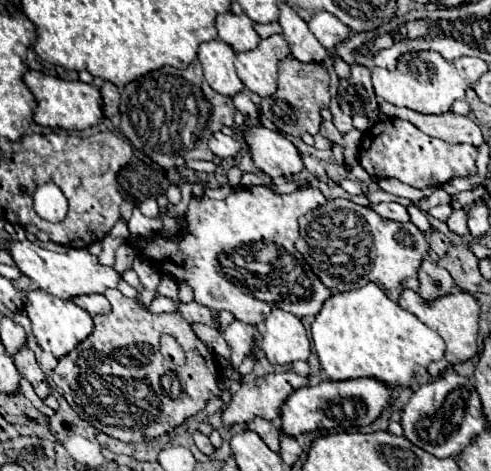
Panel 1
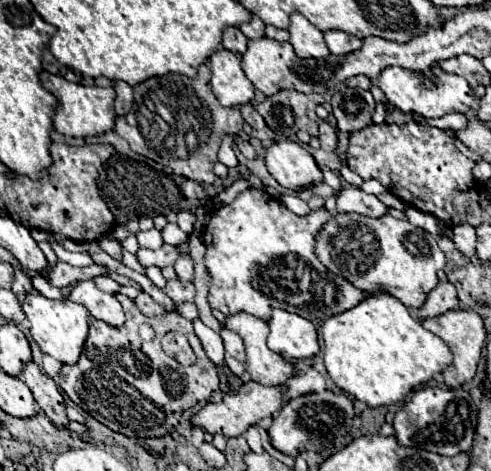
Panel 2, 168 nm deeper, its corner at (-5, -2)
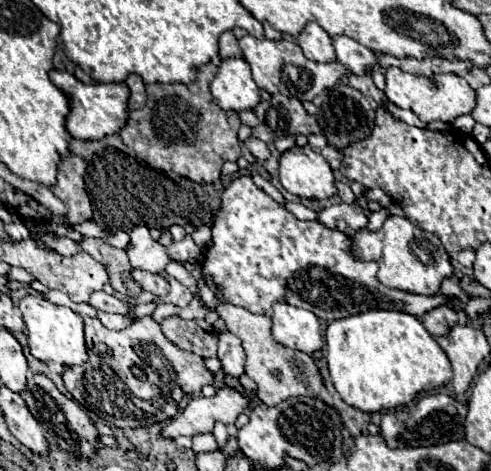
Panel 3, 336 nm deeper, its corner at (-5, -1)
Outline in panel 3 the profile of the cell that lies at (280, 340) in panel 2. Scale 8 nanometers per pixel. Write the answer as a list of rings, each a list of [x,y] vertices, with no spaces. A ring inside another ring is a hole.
[[[284,301],[274,305],[272,335],[278,343],[304,353],[314,353],[324,345],[320,319],[312,311],[288,305]]]

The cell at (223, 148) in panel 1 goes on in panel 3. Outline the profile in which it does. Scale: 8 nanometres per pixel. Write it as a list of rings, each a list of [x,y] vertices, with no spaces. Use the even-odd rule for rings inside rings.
[[[250,137],[244,141],[244,145],[250,149],[250,153],[256,157],[256,159],[268,159],[270,157],[270,149],[268,149],[268,143],[256,139],[256,137]]]

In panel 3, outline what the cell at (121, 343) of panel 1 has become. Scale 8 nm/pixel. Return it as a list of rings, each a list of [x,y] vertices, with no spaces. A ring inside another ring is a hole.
[[[150,315],[138,317],[128,329],[120,331],[110,331],[98,319],[84,317],[84,333],[90,359],[80,367],[66,367],[64,387],[80,405],[96,413],[108,425],[124,429],[162,423],[176,415],[178,403],[184,395],[200,395],[202,385],[212,383],[212,373],[204,367],[204,359],[172,345],[160,331],[160,325]]]

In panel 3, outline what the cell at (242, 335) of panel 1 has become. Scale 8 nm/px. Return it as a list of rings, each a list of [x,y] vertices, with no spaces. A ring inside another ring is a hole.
[[[220,333],[220,343],[218,343],[218,359],[222,365],[222,371],[232,377],[240,377],[244,373],[244,363],[246,355],[242,349],[242,343],[236,335],[232,333]]]

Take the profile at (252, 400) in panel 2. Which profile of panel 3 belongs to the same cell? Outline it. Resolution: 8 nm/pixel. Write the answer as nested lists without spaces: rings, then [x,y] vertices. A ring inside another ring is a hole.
[[[230,387],[216,389],[214,397],[204,397],[204,395],[194,397],[178,417],[172,417],[160,429],[160,435],[162,437],[178,437],[178,435],[194,437],[198,433],[210,433],[216,421],[232,425],[236,417],[246,411],[250,399],[252,397],[244,397],[236,389],[230,389]]]

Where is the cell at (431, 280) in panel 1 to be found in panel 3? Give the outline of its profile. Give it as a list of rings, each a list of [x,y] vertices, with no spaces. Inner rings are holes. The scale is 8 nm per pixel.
[[[444,305],[444,307],[438,307],[430,313],[426,313],[422,319],[422,325],[428,329],[428,333],[432,337],[440,337],[444,333],[448,333],[448,329],[452,329],[452,325],[458,323],[458,315],[452,307]]]

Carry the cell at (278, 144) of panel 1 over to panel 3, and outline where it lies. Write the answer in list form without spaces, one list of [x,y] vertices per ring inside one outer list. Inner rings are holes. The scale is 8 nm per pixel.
[[[292,147],[282,153],[280,183],[286,191],[302,199],[328,199],[338,195],[330,165],[310,147]]]

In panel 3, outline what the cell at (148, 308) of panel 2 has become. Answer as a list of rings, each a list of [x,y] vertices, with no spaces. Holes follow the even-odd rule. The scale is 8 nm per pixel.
[[[104,291],[92,293],[88,299],[88,305],[92,305],[94,309],[100,309],[100,311],[106,311],[106,313],[128,313],[128,309],[130,309],[128,303],[120,301],[114,295],[108,295]]]

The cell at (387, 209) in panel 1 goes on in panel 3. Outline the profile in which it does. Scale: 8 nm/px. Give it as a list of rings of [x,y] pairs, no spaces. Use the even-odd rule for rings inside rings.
[[[332,205],[328,209],[322,209],[316,217],[316,221],[320,221],[324,227],[328,229],[338,229],[342,233],[352,233],[356,229],[366,227],[368,217],[364,215],[364,211],[360,209],[360,205]]]

